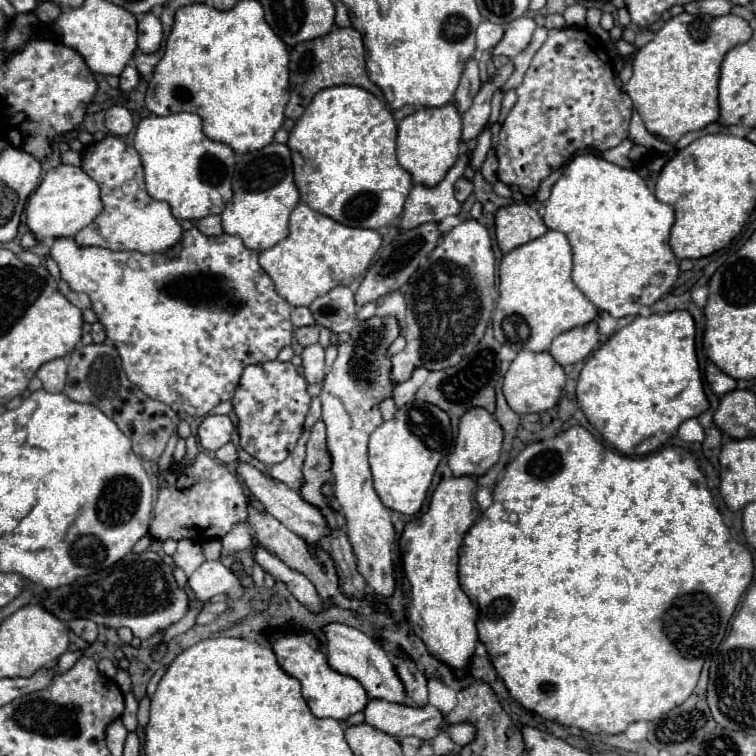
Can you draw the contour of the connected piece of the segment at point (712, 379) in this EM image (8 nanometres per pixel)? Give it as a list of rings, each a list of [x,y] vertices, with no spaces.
[[[708,364],[708,368],[706,368],[706,382],[708,382],[710,390],[718,396],[736,388],[736,380],[730,378],[728,374],[722,374],[722,370],[718,370],[718,366],[714,366],[714,364]]]

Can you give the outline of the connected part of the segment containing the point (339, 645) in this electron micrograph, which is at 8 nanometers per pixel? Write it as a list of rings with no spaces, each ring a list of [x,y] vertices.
[[[328,624],[324,626],[326,632],[326,654],[328,654],[328,664],[342,674],[348,674],[352,678],[356,678],[366,694],[370,698],[382,698],[388,702],[402,702],[406,704],[406,688],[402,686],[402,680],[398,678],[398,672],[394,668],[394,664],[390,662],[390,658],[386,656],[386,652],[382,650],[382,646],[366,636],[364,632],[344,626],[344,624]]]

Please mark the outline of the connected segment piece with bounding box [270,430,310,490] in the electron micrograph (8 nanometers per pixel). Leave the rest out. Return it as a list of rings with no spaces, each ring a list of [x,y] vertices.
[[[304,430],[304,434],[300,436],[300,440],[298,440],[296,448],[290,452],[290,456],[284,462],[274,464],[270,468],[270,476],[284,482],[292,490],[298,490],[302,484],[302,462],[304,462],[304,450],[306,450],[308,436],[310,436],[310,430]]]

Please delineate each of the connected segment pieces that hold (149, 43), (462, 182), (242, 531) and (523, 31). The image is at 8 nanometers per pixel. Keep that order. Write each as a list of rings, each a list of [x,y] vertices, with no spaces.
[[[152,12],[144,14],[138,22],[138,48],[144,54],[154,54],[154,52],[158,52],[162,38],[164,38],[164,34],[162,34],[160,20]]]
[[[460,178],[460,180],[456,182],[454,190],[456,190],[456,198],[458,198],[458,202],[464,202],[464,200],[470,196],[470,192],[472,192],[472,182],[468,182],[466,178]]]
[[[242,520],[242,522],[238,522],[238,524],[230,530],[230,534],[226,534],[226,536],[222,538],[222,548],[224,548],[222,552],[224,552],[224,554],[236,554],[236,552],[240,552],[240,550],[250,548],[250,544],[252,544],[250,526],[248,526],[246,520]]]
[[[528,16],[516,18],[514,22],[506,24],[506,32],[504,32],[502,40],[492,48],[492,56],[514,58],[518,52],[522,52],[528,46],[534,28],[536,28],[536,24]]]

